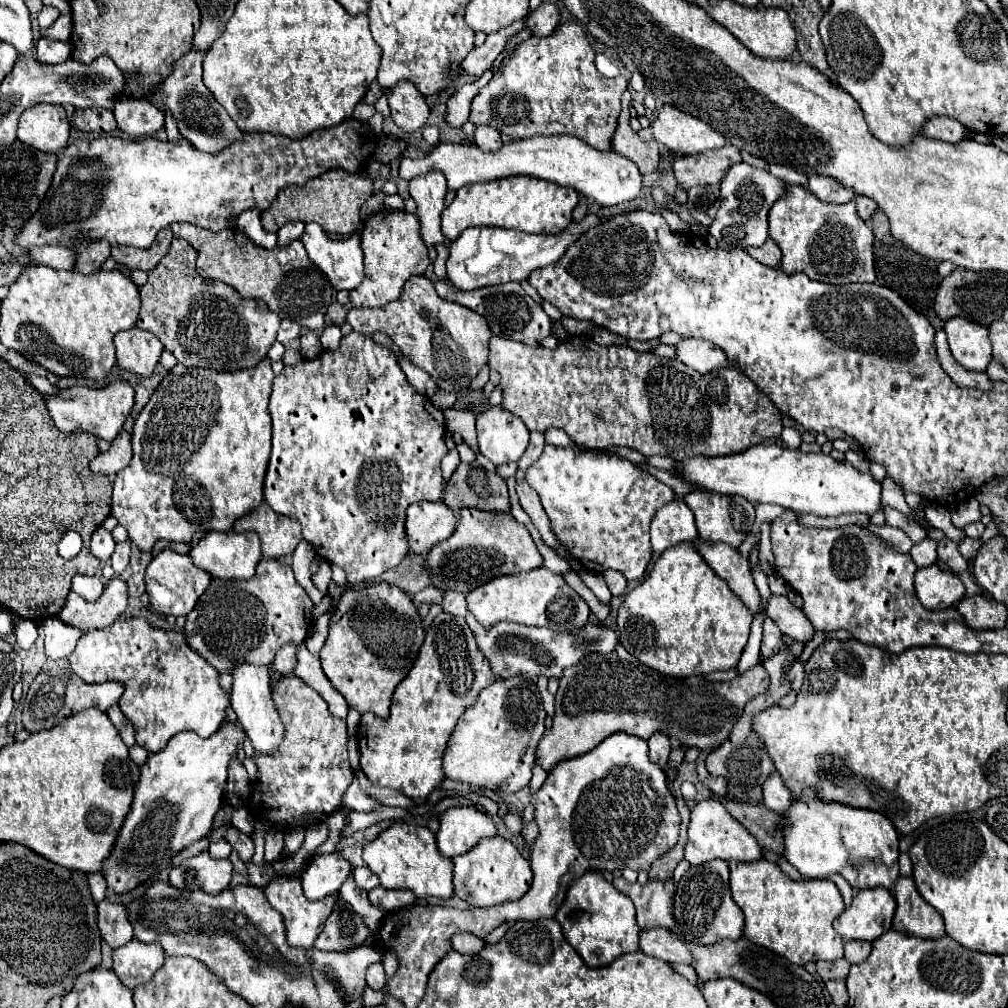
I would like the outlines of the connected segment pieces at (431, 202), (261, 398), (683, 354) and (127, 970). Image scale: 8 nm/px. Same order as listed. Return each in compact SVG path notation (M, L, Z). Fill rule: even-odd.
M433 171L421 175L409 183L409 193L417 203L417 217L421 223L421 239L427 247L437 247L445 243L445 235L441 233L441 211L445 207L447 181L443 173Z
M269 359L257 363L257 367L233 373L177 363L165 375L135 419L131 433L133 459L117 473L113 483L111 515L127 529L131 543L141 551L151 551L161 539L191 543L197 531L231 531L239 517L263 503L263 479L271 455L271 417L267 405L273 377Z
M683 339L677 345L677 359L699 373L711 373L721 367L737 369L737 365L725 355L725 351L703 339Z
M133 939L125 947L113 951L113 971L127 989L149 983L163 967L165 953L159 943L141 943Z

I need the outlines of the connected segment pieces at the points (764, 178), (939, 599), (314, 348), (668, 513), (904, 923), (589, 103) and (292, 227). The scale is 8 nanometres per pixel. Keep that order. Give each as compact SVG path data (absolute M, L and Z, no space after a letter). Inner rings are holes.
M735 163L721 179L721 205L709 227L709 233L717 239L721 249L745 249L759 247L769 237L767 215L773 203L787 193L787 183L773 177L767 169L757 169L749 163Z
M929 565L917 569L915 593L925 609L945 611L959 603L959 599L965 595L965 587L957 575L947 573L937 565Z
M307 331L305 335L301 335L301 357L303 359L315 359L319 353L323 351L319 337L313 331Z
M677 495L671 503L661 507L651 523L651 545L653 551L661 553L681 541L695 541L697 527L693 513L685 505L683 497Z
M901 877L893 891L897 901L893 929L919 939L941 939L945 935L943 917L921 899L911 877Z
M567 21L557 27L549 37L531 37L517 45L513 55L509 55L493 75L493 79L473 97L469 121L473 125L489 125L511 139L529 139L535 135L575 135L587 145L609 151L611 137L617 127L617 117L621 113L621 95L627 89L627 79L623 75L615 79L603 77L595 69L595 51L587 41L583 27L575 21Z
M291 221L291 223L283 225L283 227L279 229L279 233L277 233L279 245L289 245L291 241L301 239L303 231L305 231L305 225L303 225L303 223L299 223L299 221Z

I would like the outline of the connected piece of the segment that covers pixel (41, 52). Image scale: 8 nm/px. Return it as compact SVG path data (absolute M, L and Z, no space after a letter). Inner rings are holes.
M39 39L35 43L35 59L43 65L57 65L67 61L69 57L71 57L69 43L49 41L49 39Z

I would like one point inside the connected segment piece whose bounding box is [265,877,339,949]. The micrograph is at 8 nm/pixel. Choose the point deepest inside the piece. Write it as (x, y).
(304, 920)

